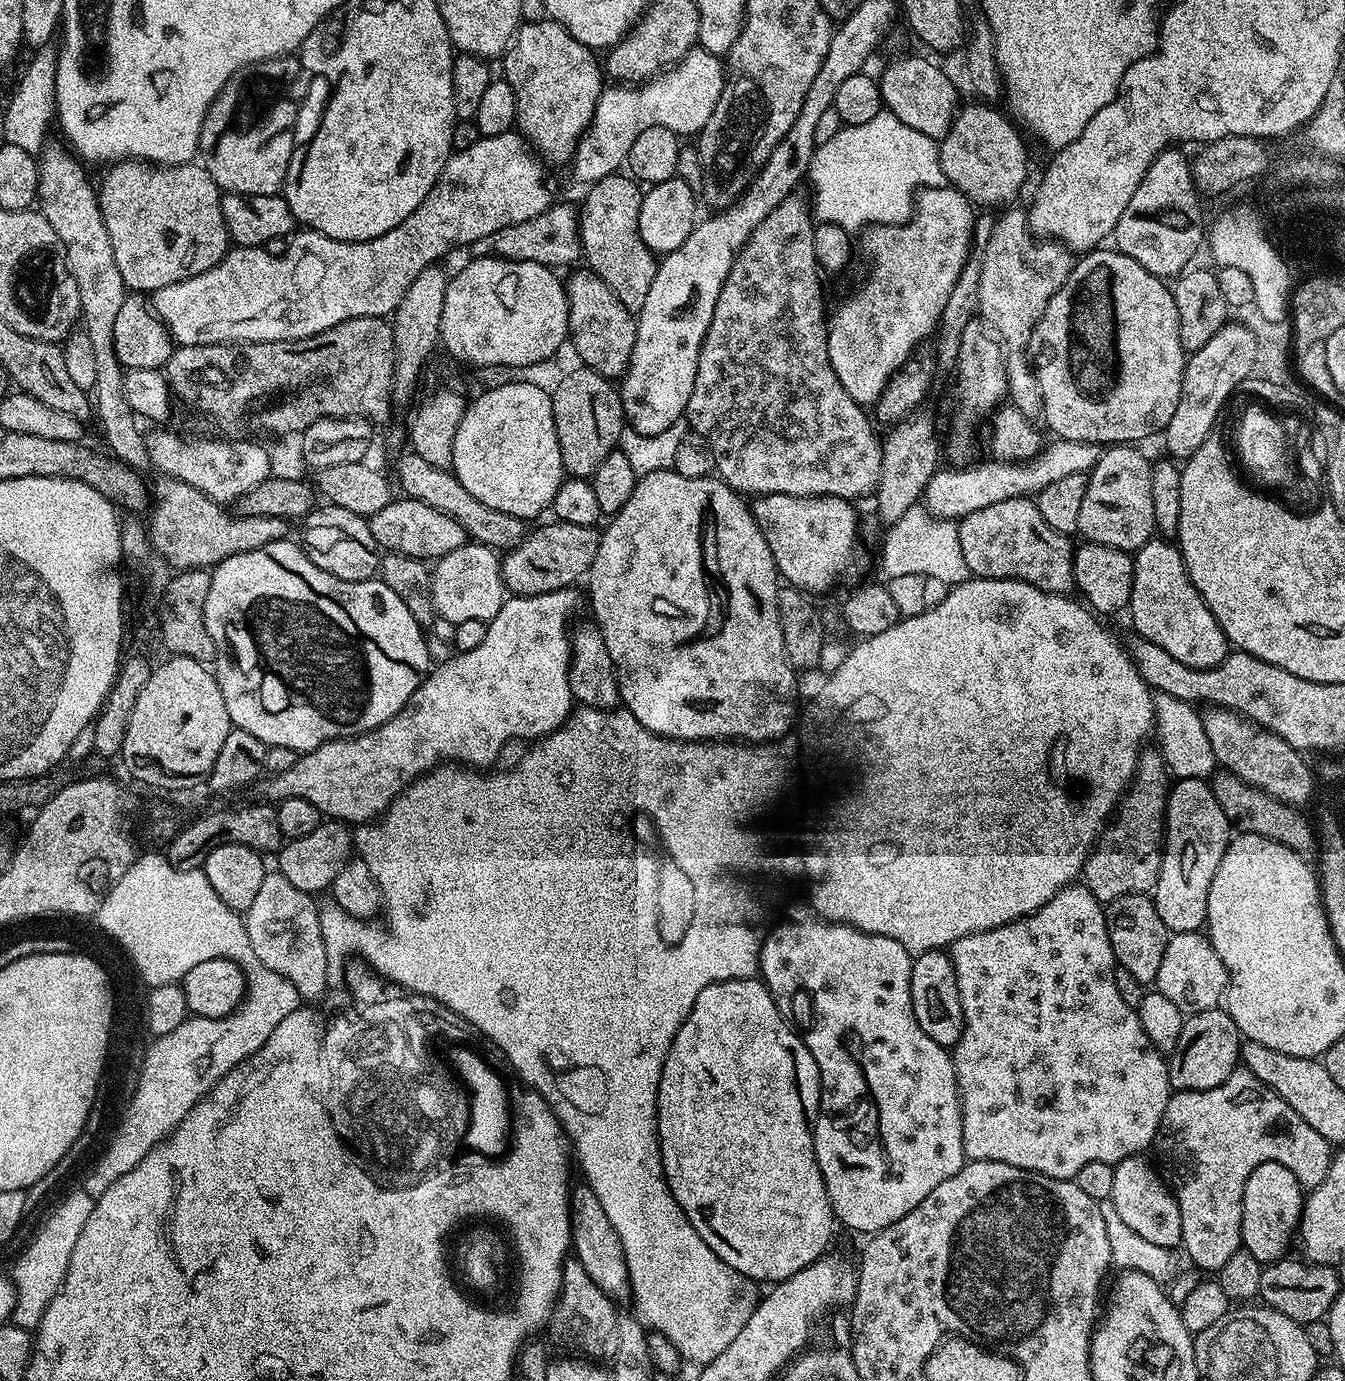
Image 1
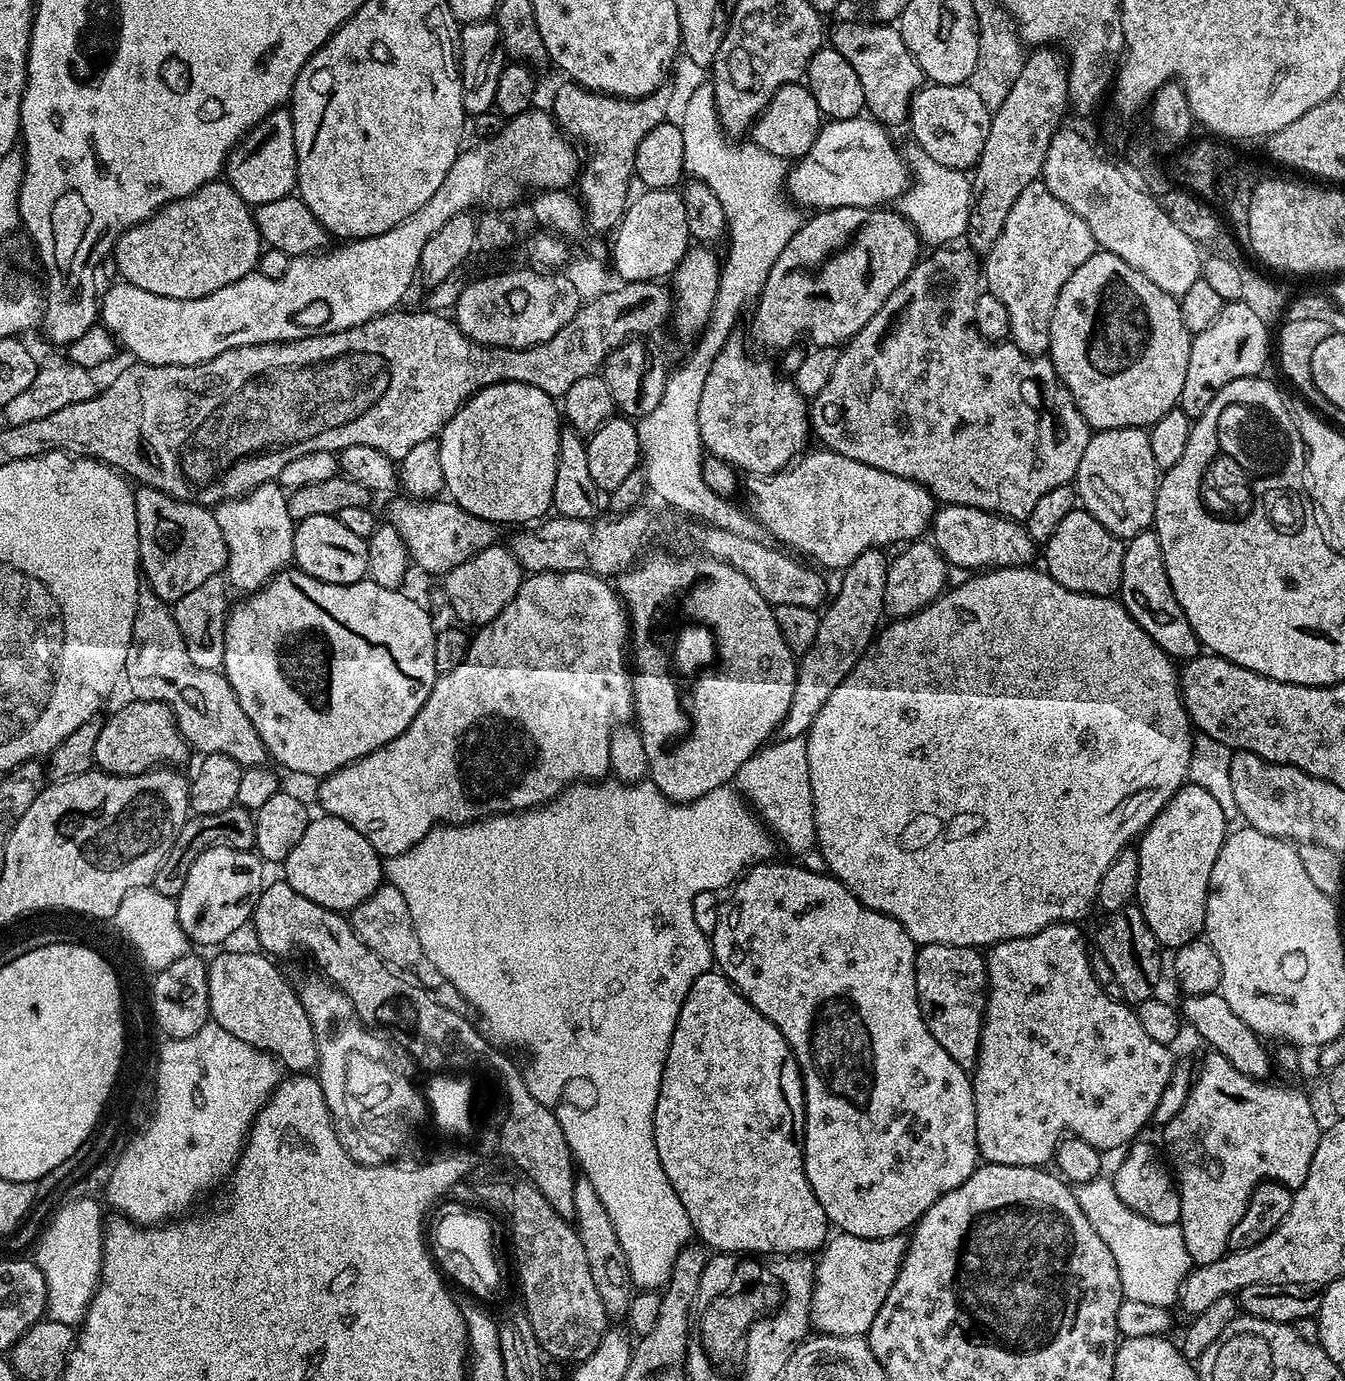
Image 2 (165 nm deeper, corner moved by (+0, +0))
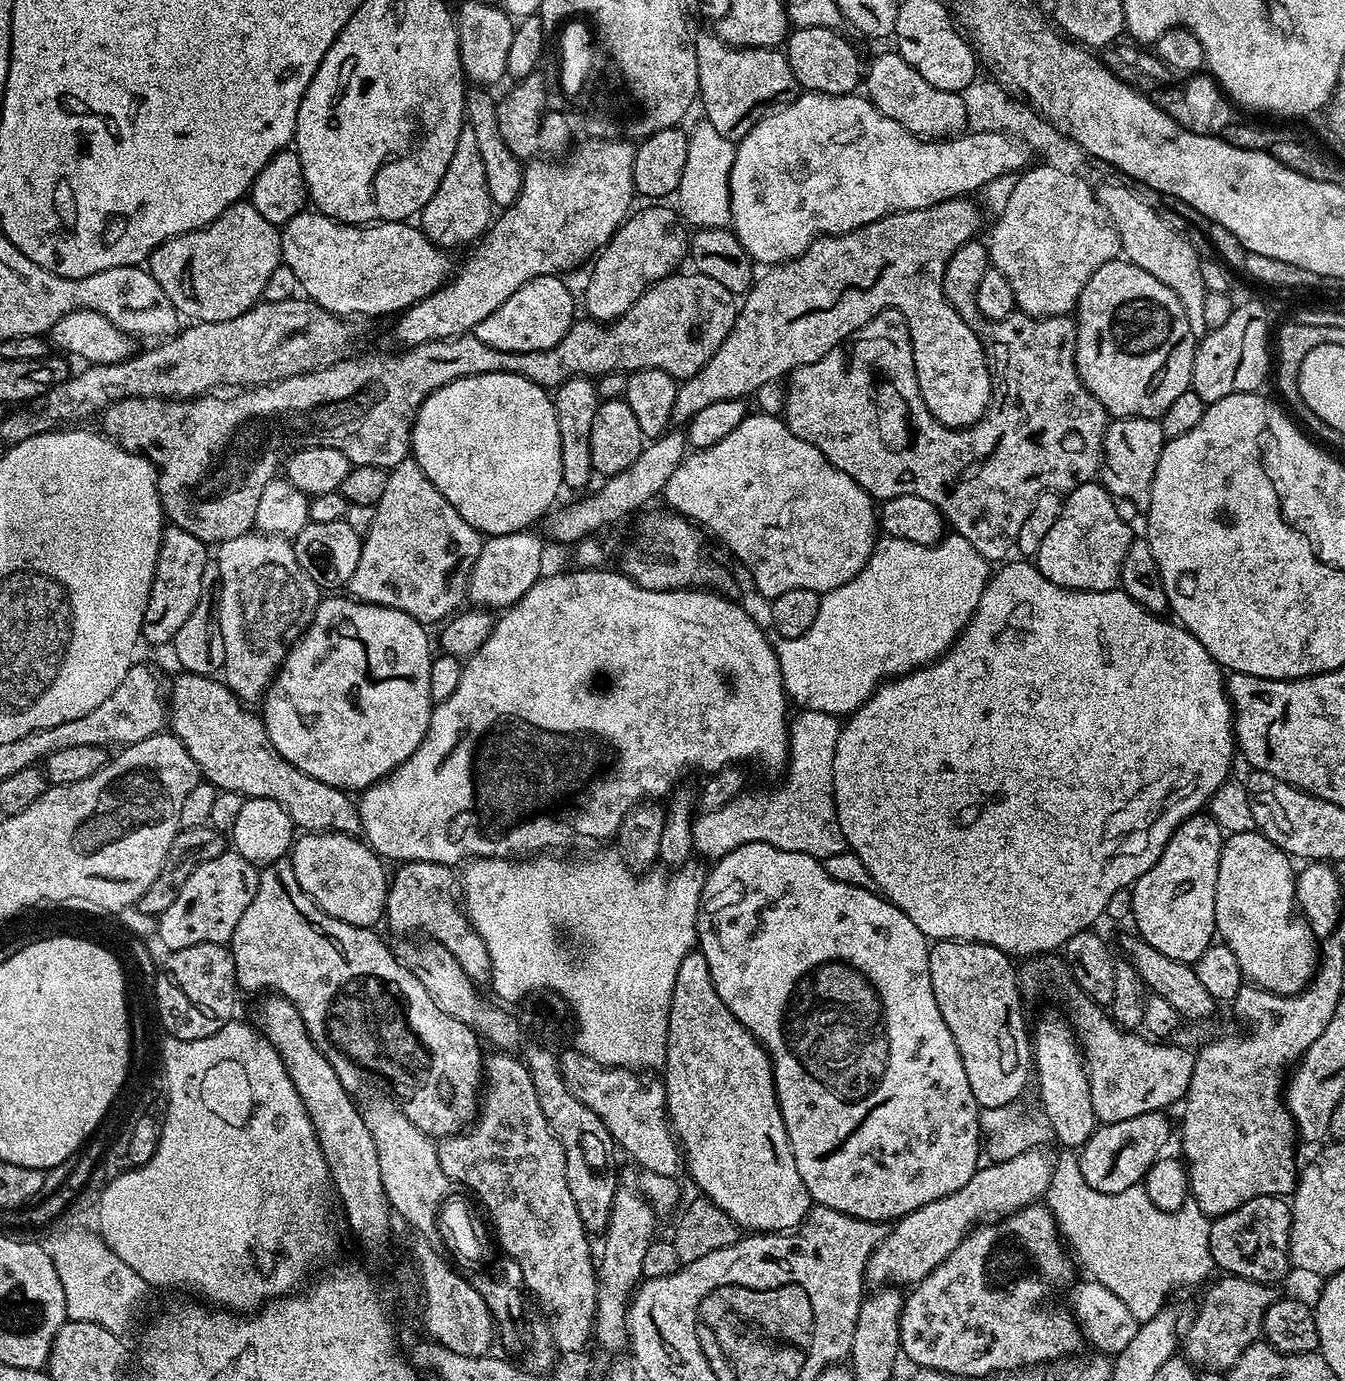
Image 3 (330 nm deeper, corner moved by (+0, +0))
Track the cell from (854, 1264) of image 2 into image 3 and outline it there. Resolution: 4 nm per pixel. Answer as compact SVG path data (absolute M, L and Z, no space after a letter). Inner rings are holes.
M1028 1146L1020 1150L1016 1157L1008 1161L985 1163L977 1167L976 1173L962 1186L962 1190L954 1190L954 1194L946 1194L946 1198L938 1198L938 1202L930 1202L910 1214L900 1217L888 1229L888 1236L872 1251L868 1259L866 1280L872 1286L915 1286L926 1274L930 1274L958 1247L962 1238L966 1238L973 1228L981 1222L995 1222L1003 1217L1024 1208L1027 1204L1035 1204L1047 1193L1052 1177L1053 1157L1044 1153L1040 1146Z

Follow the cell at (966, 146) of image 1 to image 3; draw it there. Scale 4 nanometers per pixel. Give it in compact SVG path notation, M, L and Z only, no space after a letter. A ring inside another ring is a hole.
M889 50L872 60L862 76L862 88L871 104L886 118L894 118L906 130L921 138L952 138L968 128L967 108L963 95L930 86L918 70L902 59L899 52Z

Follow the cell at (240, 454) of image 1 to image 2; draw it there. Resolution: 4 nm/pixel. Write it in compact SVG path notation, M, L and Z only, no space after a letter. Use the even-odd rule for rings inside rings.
M273 482L258 486L253 492L240 497L238 500L223 500L221 504L215 505L214 511L218 530L222 530L222 538L228 547L226 579L235 591L237 588L238 591L242 592L240 594L257 592L293 563L292 543L296 533L296 524L288 509L288 496L279 483Z

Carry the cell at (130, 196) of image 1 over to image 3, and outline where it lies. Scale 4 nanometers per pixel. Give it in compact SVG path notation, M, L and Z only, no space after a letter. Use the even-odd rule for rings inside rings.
M250 202L232 204L220 217L193 232L164 240L146 261L149 274L162 286L166 298L179 310L181 317L192 322L226 322L246 314L254 305L261 303L270 274L282 264L282 242L280 228L266 222Z

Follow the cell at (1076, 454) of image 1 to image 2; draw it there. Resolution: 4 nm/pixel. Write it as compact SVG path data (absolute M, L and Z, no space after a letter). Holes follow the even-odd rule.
M809 451L801 455L783 472L747 481L748 492L752 495L750 515L756 523L761 524L768 531L773 541L781 540L776 542L783 545L785 549L793 553L801 552L801 554L796 553L801 557L809 556L804 558L821 569L843 570L863 552L883 549L885 547L883 544L901 543L900 545L903 545L905 542L919 541L923 537L920 535L923 532L925 535L931 529L932 517L936 514L938 501L923 484L894 474L886 474L886 470L878 470L874 466L854 462L854 458L846 458L837 452L819 451Z

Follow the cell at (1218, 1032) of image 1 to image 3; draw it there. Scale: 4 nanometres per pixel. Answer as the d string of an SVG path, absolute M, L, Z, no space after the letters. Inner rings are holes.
M1147 1112L1138 1114L1138 1118L1126 1118L1126 1122L1114 1122L1113 1124L1100 1124L1097 1130L1083 1148L1079 1149L1078 1159L1082 1178L1086 1178L1086 1186L1090 1186L1099 1192L1109 1192L1118 1194L1122 1190L1130 1190L1130 1186L1140 1184L1144 1180L1147 1172L1153 1163L1160 1159L1164 1147L1168 1144L1168 1139L1173 1139L1174 1124L1167 1120L1164 1112Z

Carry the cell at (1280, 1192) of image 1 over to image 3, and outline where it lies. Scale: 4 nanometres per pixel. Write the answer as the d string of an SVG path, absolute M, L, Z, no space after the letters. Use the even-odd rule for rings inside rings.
M1278 1196L1250 1198L1250 1202L1238 1206L1238 1210L1215 1217L1208 1229L1212 1263L1221 1273L1276 1286L1290 1272L1288 1243L1292 1209L1287 1199Z

